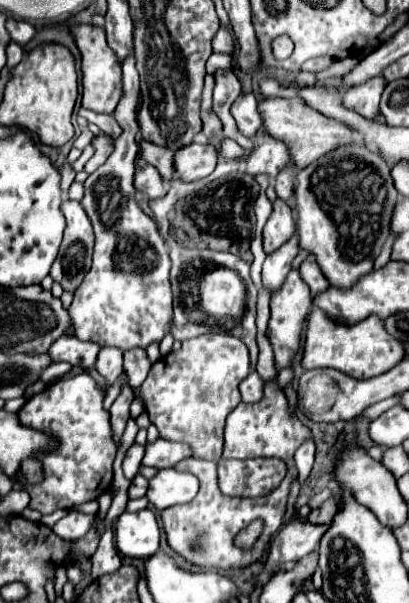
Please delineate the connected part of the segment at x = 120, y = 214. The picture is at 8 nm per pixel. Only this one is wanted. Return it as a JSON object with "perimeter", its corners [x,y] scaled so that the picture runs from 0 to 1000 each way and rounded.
{"perimeter":[[[315,90],[301,100],[301,166],[291,169],[291,179],[281,182],[281,199],[296,206],[301,222],[281,232],[281,249],[262,262],[252,275],[242,275],[218,295],[208,299],[208,325],[198,332],[213,358],[222,358],[227,378],[232,378],[232,418],[227,418],[227,441],[208,454],[203,468],[193,471],[183,494],[169,507],[169,524],[183,537],[183,557],[193,564],[218,564],[237,570],[281,570],[281,577],[320,580],[320,577],[359,577],[369,567],[389,567],[418,537],[418,471],[413,471],[413,444],[418,431],[408,421],[408,411],[399,405],[399,395],[384,381],[384,371],[335,342],[325,328],[325,289],[330,289],[330,259],[335,259],[335,239],[330,239],[330,172],[340,156],[340,123],[330,113],[330,93]]]}

